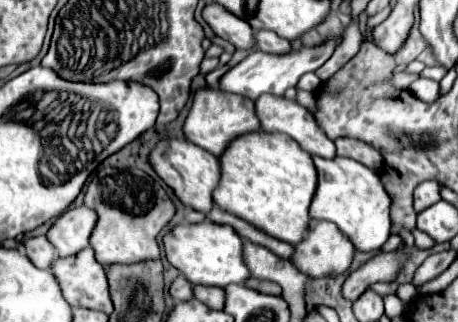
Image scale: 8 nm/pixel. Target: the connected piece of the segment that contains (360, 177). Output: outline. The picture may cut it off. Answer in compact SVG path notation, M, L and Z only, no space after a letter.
M314 157L318 169L318 189L310 205L310 217L334 223L358 251L378 251L390 237L390 197L380 177L366 165L346 159Z

